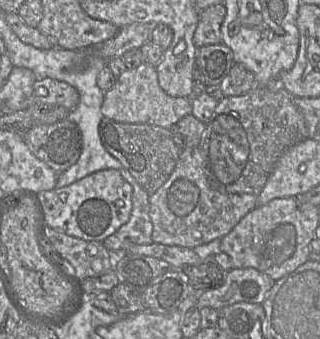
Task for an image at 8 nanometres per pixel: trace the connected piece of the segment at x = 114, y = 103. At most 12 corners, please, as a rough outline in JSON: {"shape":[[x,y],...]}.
{"shape":[[141,63],[105,92],[101,112],[119,123],[170,129],[192,113]]}

